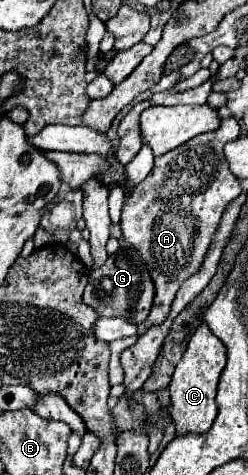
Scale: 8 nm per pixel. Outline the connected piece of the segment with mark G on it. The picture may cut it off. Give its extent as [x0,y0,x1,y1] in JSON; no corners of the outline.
[83,247,153,325]

